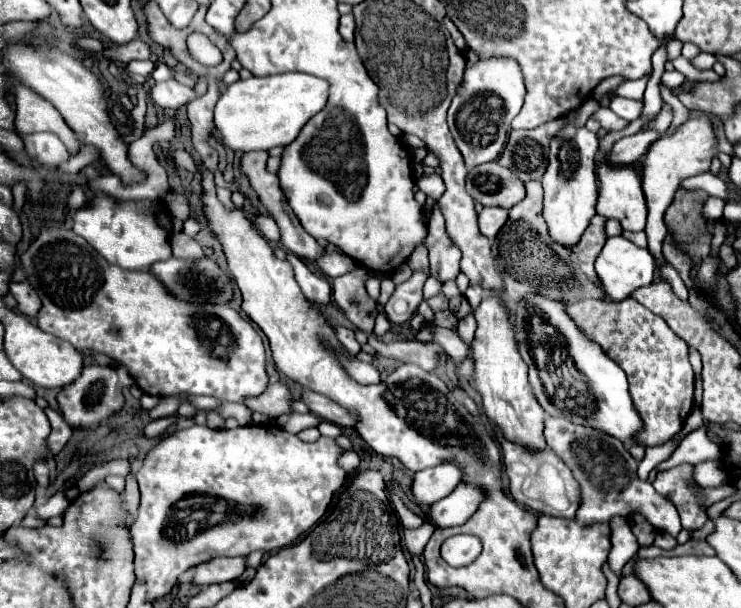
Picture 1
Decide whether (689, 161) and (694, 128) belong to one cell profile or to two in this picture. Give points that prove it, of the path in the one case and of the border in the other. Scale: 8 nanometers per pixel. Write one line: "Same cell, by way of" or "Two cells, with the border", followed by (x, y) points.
Same cell, by way of (690, 144)

